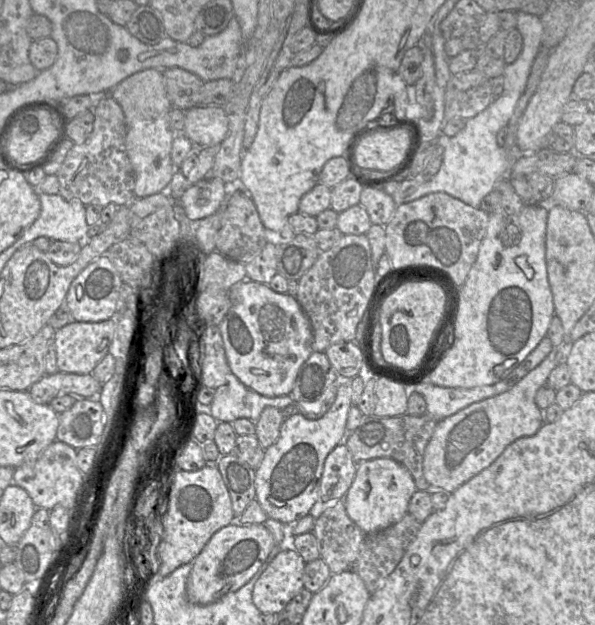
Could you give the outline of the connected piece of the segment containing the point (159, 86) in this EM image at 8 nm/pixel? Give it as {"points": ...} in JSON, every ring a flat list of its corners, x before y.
{"points":[[147,69,137,72,120,84,109,95,121,106,127,127,125,139,126,151,135,173,134,198,140,199,166,192,169,184,178,170,171,159,171,149,176,133,169,124,169,112,173,108,165,89,162,71,165,69]]}

